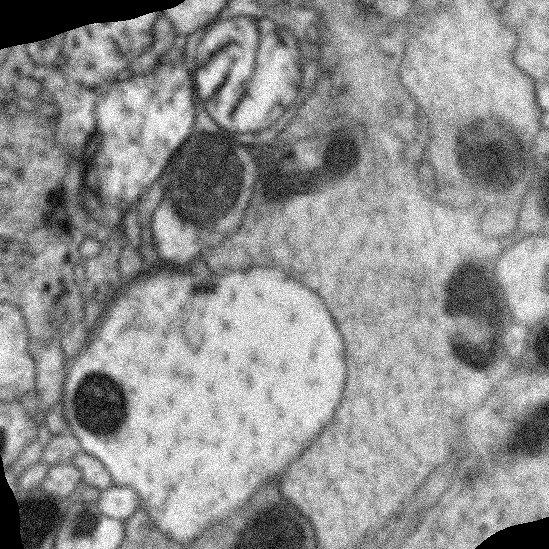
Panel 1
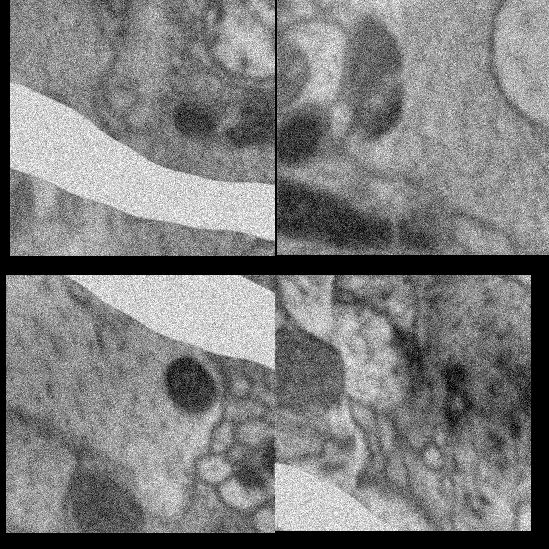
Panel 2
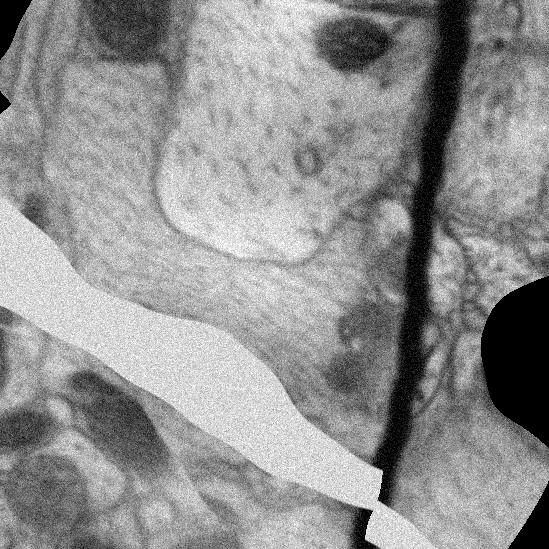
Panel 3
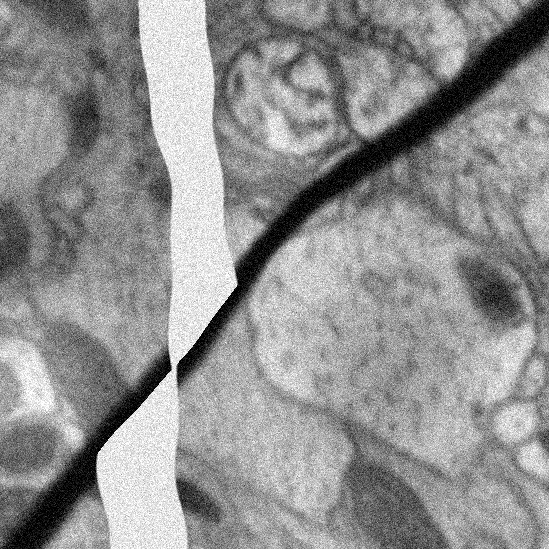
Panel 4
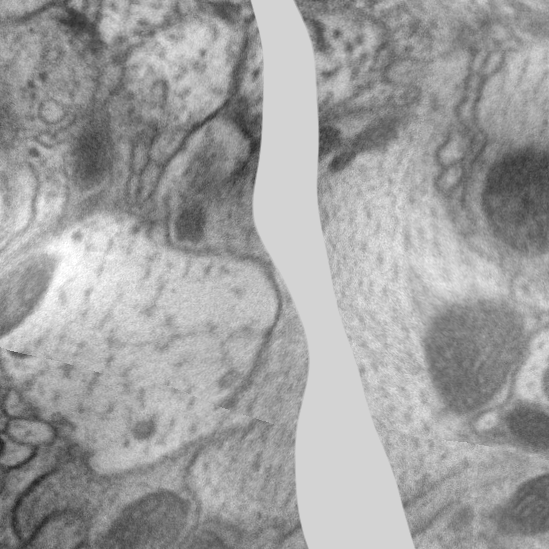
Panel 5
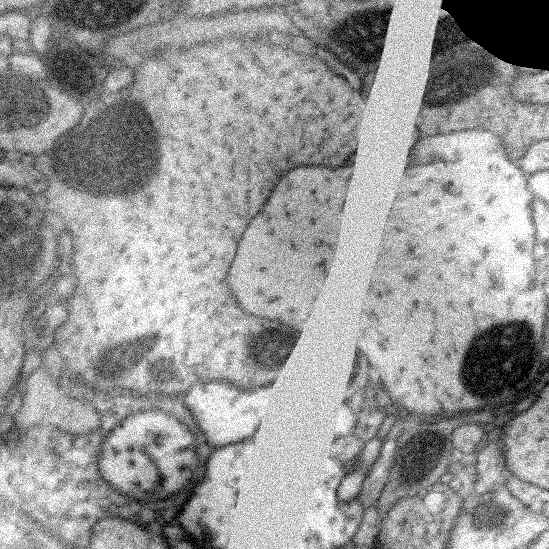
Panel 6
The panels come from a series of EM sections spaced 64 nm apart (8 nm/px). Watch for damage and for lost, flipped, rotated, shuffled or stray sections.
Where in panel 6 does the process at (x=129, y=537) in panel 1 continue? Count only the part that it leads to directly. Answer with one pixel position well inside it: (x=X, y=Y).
(x=470, y=92)

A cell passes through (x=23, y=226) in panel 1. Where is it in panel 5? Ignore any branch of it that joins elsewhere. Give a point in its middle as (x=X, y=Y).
(x=14, y=52)

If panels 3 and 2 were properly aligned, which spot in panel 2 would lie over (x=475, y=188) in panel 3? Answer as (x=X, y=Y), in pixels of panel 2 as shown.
(x=452, y=324)

